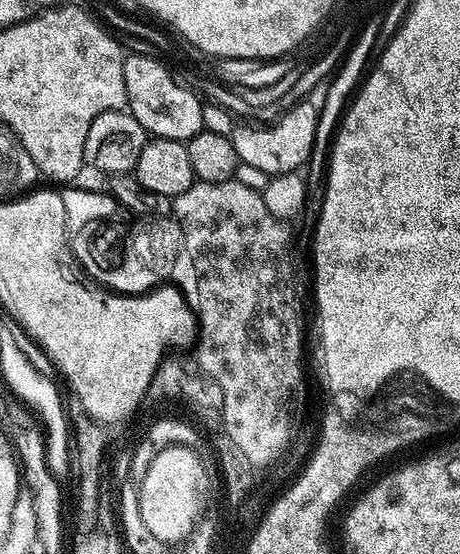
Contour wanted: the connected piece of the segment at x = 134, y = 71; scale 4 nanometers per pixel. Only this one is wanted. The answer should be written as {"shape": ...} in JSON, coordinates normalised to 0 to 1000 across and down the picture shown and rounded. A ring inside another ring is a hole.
{"shape":[[[272,97],[276,199],[309,226],[324,245],[341,251],[376,251],[389,258],[424,247],[443,235],[439,197],[443,186],[409,157],[398,157],[330,99]]]}

